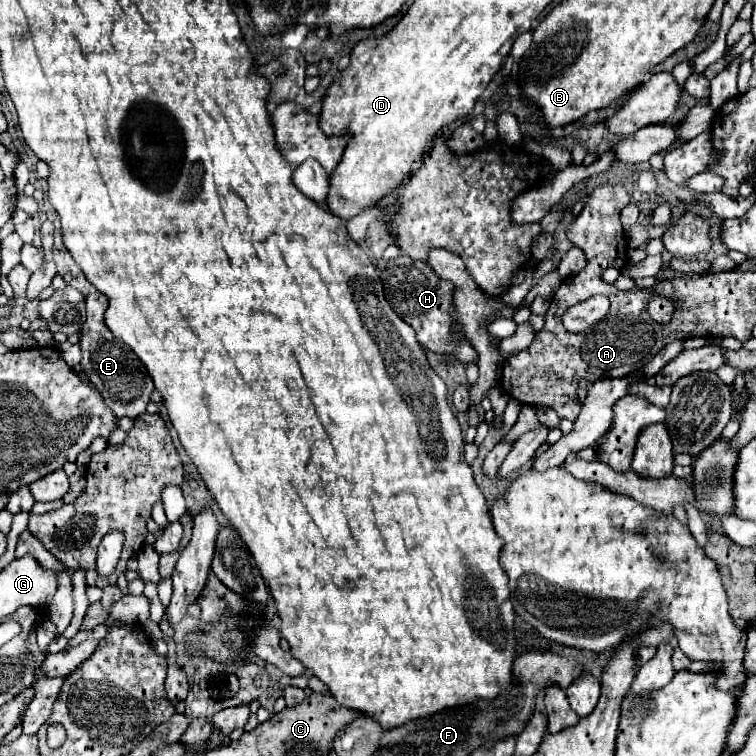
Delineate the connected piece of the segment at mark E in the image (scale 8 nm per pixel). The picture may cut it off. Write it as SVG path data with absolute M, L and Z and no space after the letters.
M93 291L85 297L87 303L87 321L81 331L81 367L87 373L91 385L101 393L105 405L117 415L117 417L131 417L145 413L149 395L155 389L153 381L145 369L145 365L137 359L137 355L123 343L117 343L113 333L107 329L103 321L103 313L107 309L107 299L99 291Z

